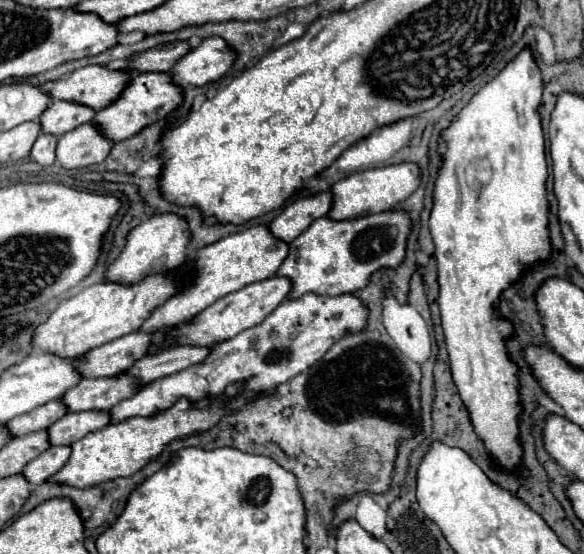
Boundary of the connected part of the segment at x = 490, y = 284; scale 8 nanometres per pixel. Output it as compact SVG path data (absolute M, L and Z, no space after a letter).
M522 48L492 82L484 84L470 102L454 116L450 126L440 132L438 154L442 166L438 170L432 212L430 212L430 234L436 246L438 262L438 284L440 284L440 316L442 330L450 354L450 368L454 384L458 386L460 398L464 400L476 434L484 440L486 450L502 470L516 468L522 456L518 440L518 368L506 354L504 340L512 334L512 324L498 316L496 304L502 288L516 282L526 266L534 266L550 256L548 238L548 200L546 200L546 154L544 134L540 124L540 102L542 102L542 74L534 62L532 50Z

